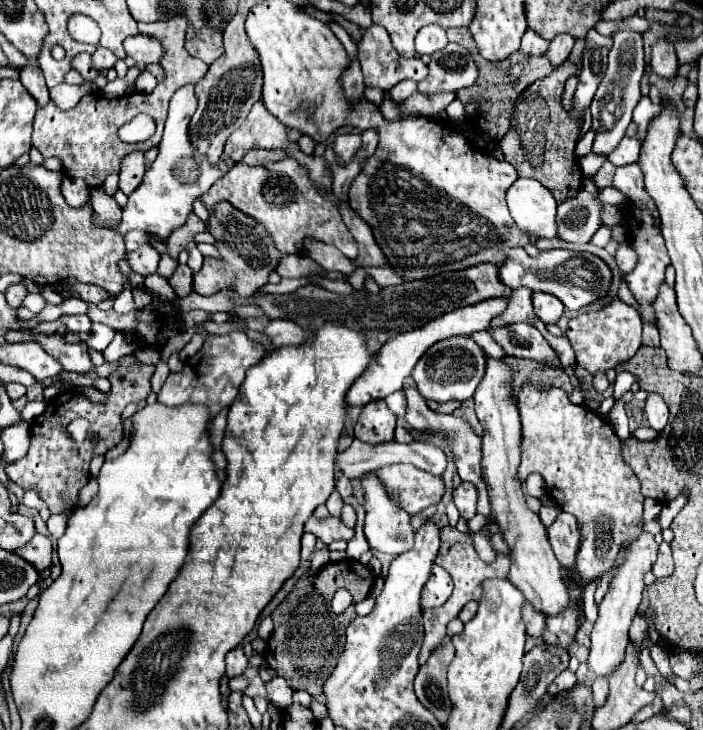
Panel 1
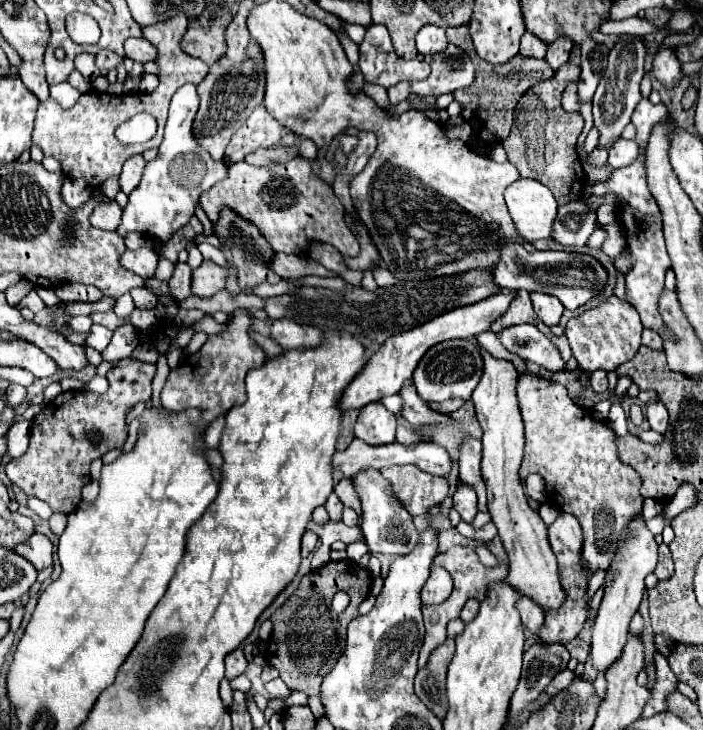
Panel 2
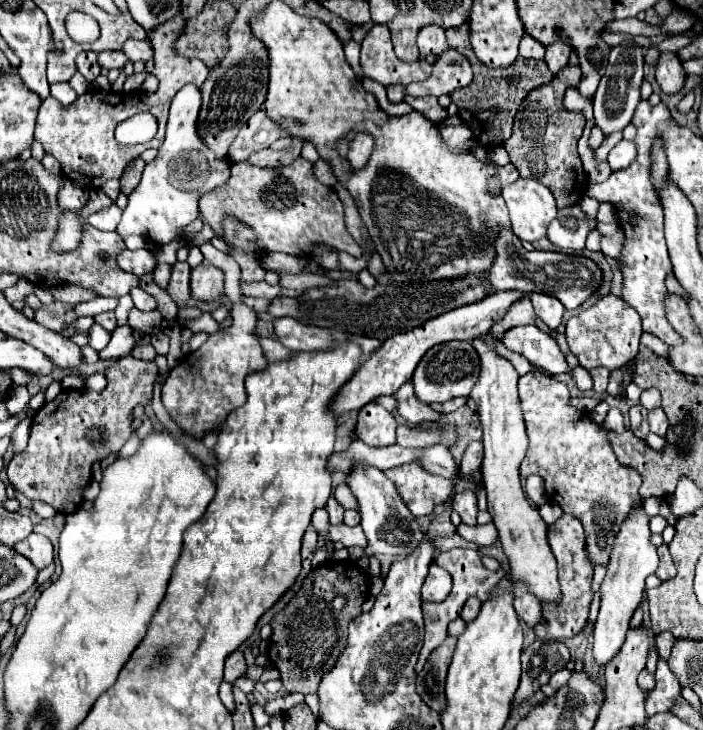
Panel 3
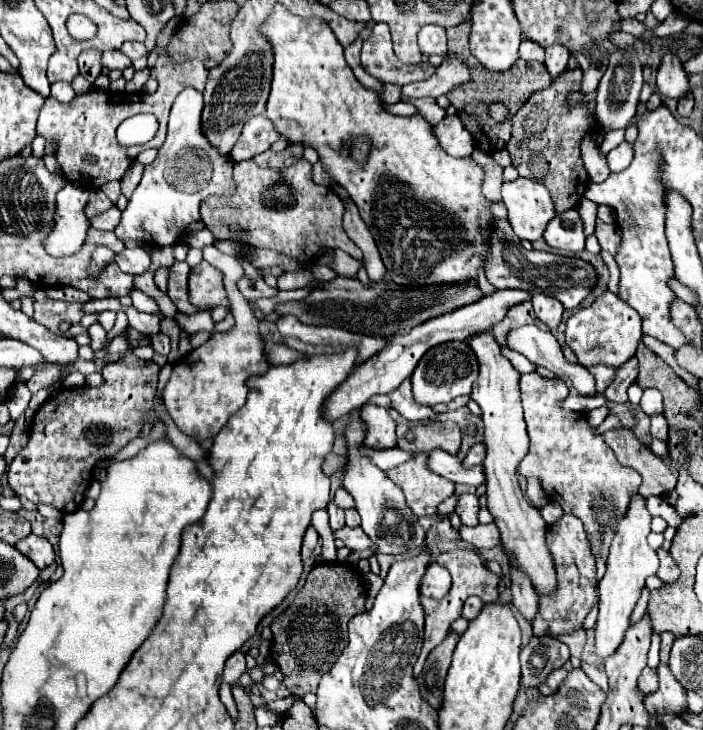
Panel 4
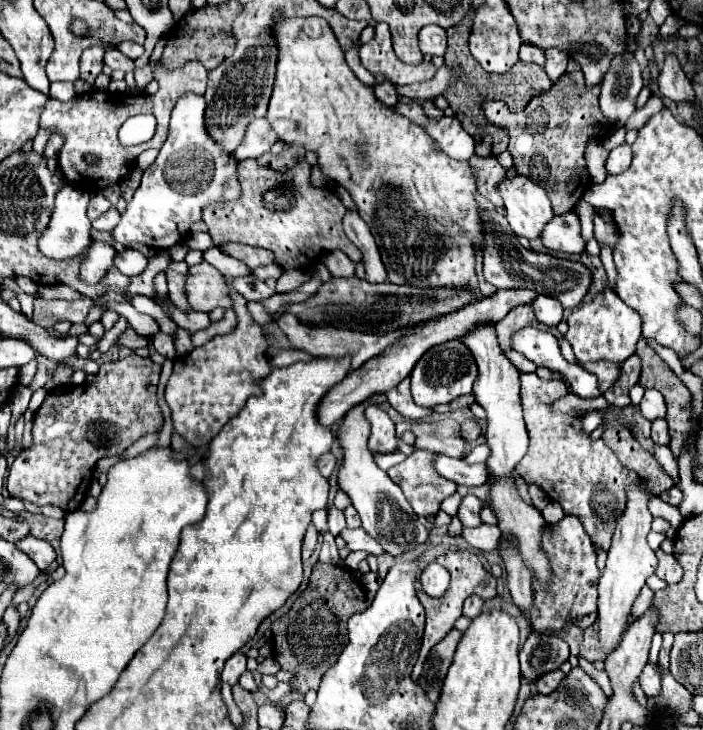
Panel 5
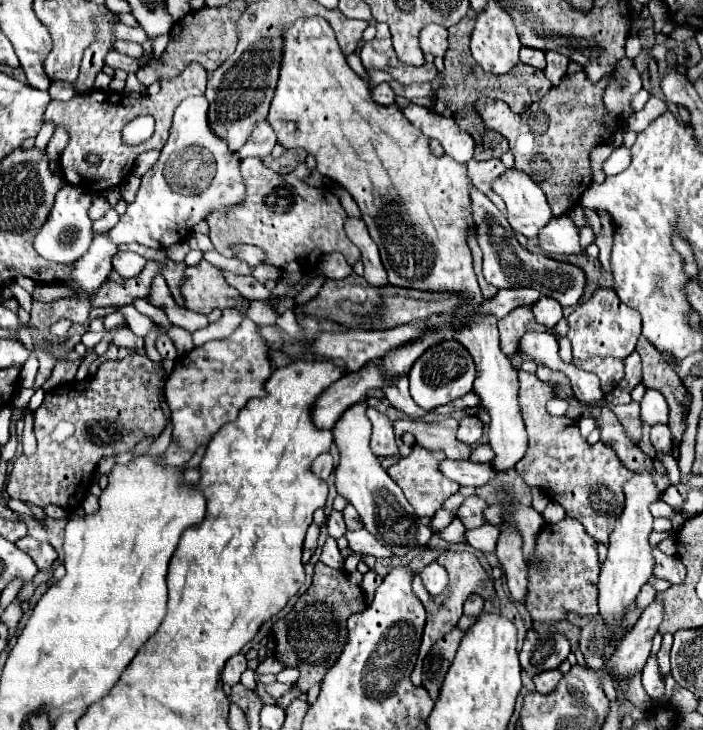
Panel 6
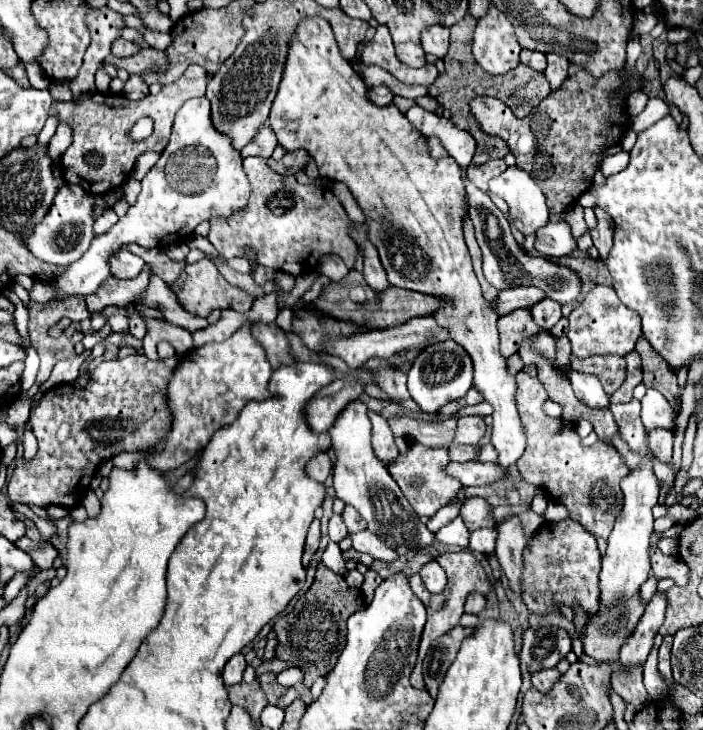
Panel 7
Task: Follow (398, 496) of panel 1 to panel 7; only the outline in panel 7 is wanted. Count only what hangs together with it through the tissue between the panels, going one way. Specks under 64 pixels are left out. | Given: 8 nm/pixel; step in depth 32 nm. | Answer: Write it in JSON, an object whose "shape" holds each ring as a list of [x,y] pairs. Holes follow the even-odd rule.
{"shape":[[[412,442],[408,446],[408,452],[400,454],[398,460],[392,464],[392,478],[396,480],[396,484],[400,486],[400,490],[404,492],[406,500],[412,504],[418,516],[426,516],[426,518],[434,516],[442,506],[446,506],[462,490],[460,480],[456,480],[454,476],[446,472],[450,464],[448,450],[450,450],[448,446],[428,448],[424,444]]]}

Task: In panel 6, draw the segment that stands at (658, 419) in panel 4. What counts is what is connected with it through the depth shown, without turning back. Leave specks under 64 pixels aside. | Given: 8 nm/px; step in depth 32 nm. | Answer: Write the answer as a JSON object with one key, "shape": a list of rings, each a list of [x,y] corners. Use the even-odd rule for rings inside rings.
{"shape":[[[656,424],[650,430],[650,442],[656,450],[656,454],[670,454],[672,452],[672,434],[670,428],[664,424]]]}

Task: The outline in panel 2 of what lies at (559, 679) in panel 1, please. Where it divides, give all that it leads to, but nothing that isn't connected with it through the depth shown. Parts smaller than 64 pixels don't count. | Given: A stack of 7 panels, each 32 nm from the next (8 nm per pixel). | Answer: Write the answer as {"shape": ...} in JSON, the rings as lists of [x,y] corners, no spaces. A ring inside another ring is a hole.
{"shape":[[[562,670],[562,672],[558,672],[554,678],[552,678],[552,682],[544,688],[544,692],[548,694],[548,696],[554,696],[556,692],[560,692],[560,690],[564,690],[564,688],[568,688],[568,682],[574,678],[574,672],[572,670]]]}

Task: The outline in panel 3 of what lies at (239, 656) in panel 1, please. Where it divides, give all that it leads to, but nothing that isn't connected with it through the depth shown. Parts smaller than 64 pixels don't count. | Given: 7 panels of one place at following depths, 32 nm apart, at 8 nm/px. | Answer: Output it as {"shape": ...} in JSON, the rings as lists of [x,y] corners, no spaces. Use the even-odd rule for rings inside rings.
{"shape":[[[236,650],[236,652],[232,652],[232,654],[228,656],[228,660],[226,660],[224,680],[226,680],[226,682],[234,682],[234,680],[238,680],[244,672],[246,672],[244,654],[242,654],[242,650]]]}

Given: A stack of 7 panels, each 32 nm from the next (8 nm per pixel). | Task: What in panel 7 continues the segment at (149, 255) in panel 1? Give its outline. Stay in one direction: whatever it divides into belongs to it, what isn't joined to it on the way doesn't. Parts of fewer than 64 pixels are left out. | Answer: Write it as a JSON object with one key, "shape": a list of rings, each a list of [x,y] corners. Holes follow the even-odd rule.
{"shape":[[[118,250],[116,254],[112,254],[108,258],[108,264],[114,278],[136,278],[144,268],[144,260],[128,250]]]}

